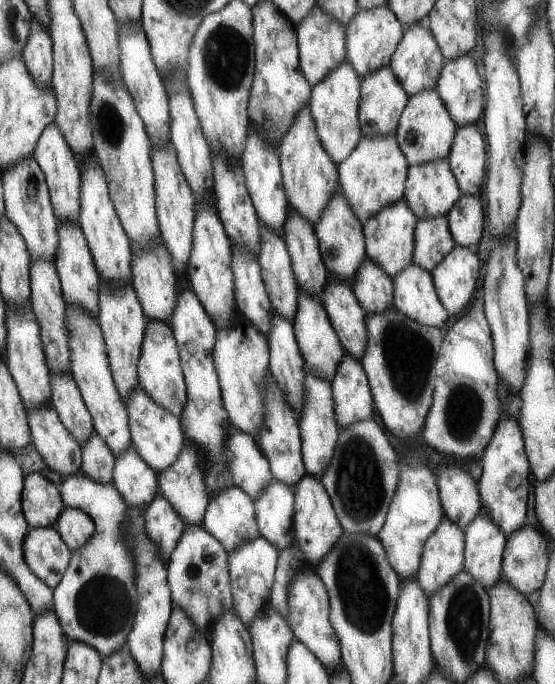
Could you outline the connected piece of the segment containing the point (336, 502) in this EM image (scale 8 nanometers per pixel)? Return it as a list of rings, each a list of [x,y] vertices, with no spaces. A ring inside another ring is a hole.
[[[373,418],[338,429],[333,454],[319,480],[343,531],[377,536],[397,486],[397,463],[398,458],[389,444],[389,438]]]

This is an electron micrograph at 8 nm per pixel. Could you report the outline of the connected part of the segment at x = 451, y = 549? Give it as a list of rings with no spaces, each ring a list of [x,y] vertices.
[[[443,515],[433,534],[429,534],[423,544],[414,576],[425,598],[429,598],[433,592],[439,592],[441,586],[461,572],[463,551],[462,528]]]

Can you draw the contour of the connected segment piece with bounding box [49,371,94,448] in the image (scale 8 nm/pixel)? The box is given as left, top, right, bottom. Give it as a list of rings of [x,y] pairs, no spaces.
[[[49,371],[49,390],[49,402],[55,409],[59,422],[69,430],[69,434],[81,448],[81,442],[85,442],[85,438],[94,429],[73,377],[65,372],[55,374]]]

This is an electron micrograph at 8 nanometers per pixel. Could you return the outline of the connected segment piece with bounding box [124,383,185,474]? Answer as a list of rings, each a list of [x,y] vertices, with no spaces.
[[[139,383],[137,386],[133,386],[133,390],[127,394],[124,406],[127,412],[131,443],[135,452],[156,474],[167,470],[175,462],[175,458],[179,456],[179,448],[185,440],[179,419],[173,414],[169,414],[165,408],[161,408],[157,402],[153,402],[145,394],[145,390],[139,386]]]

